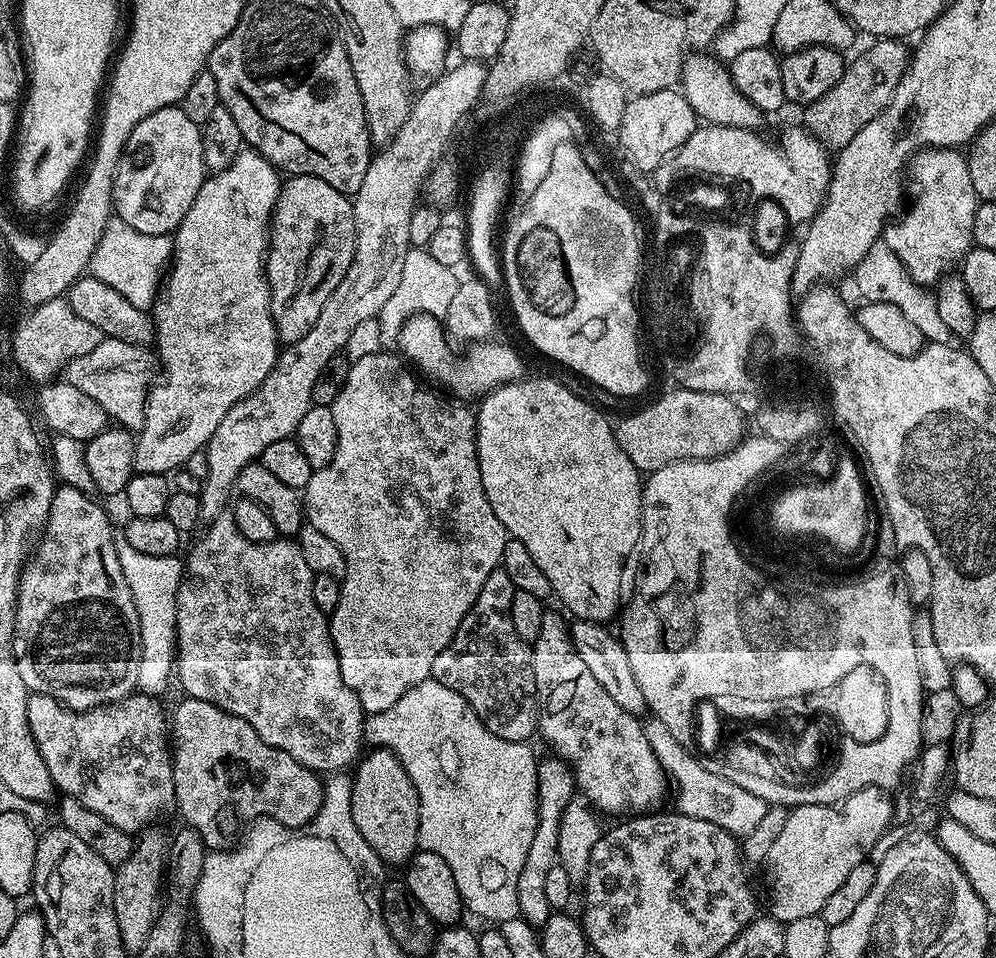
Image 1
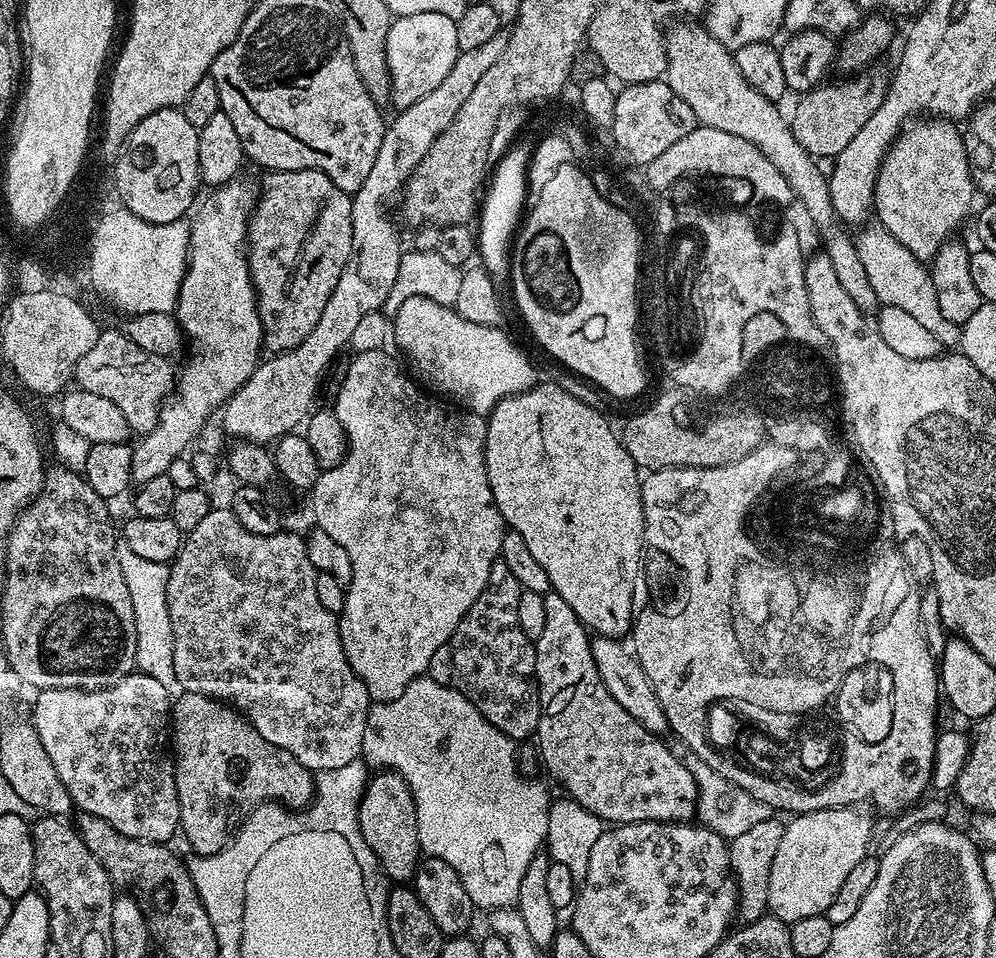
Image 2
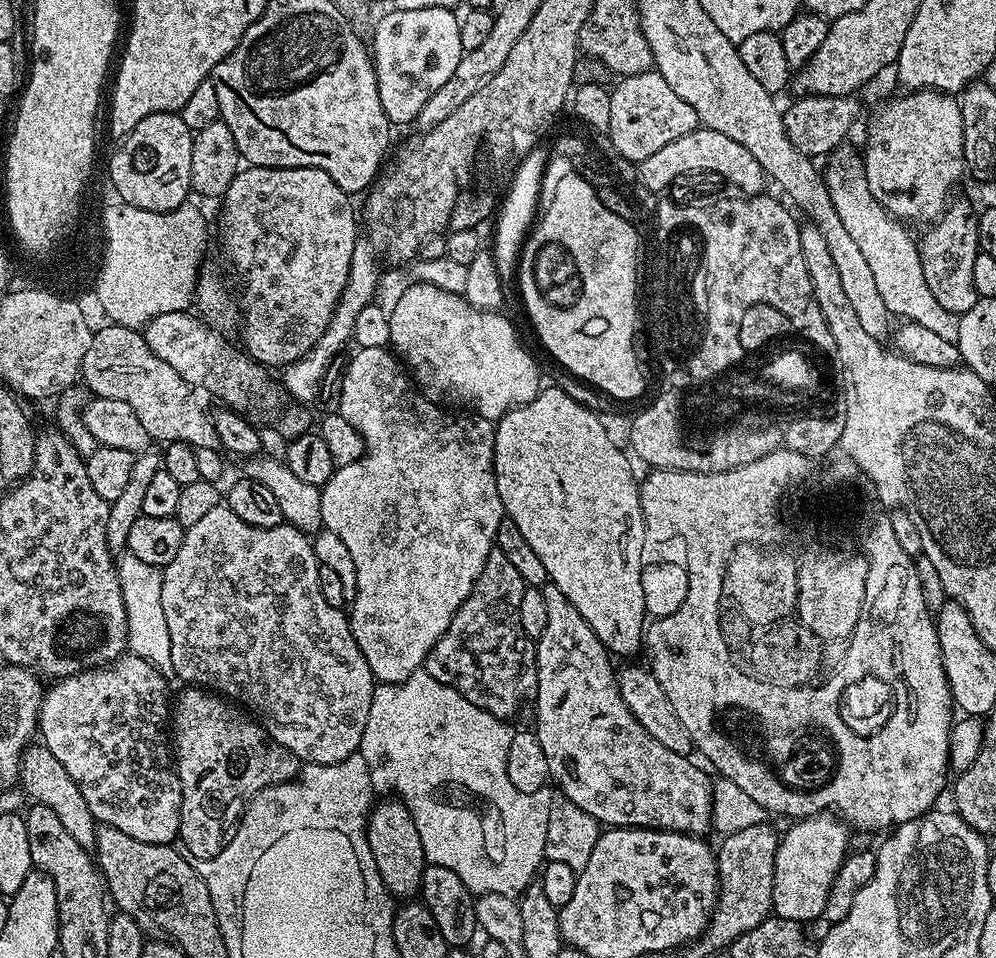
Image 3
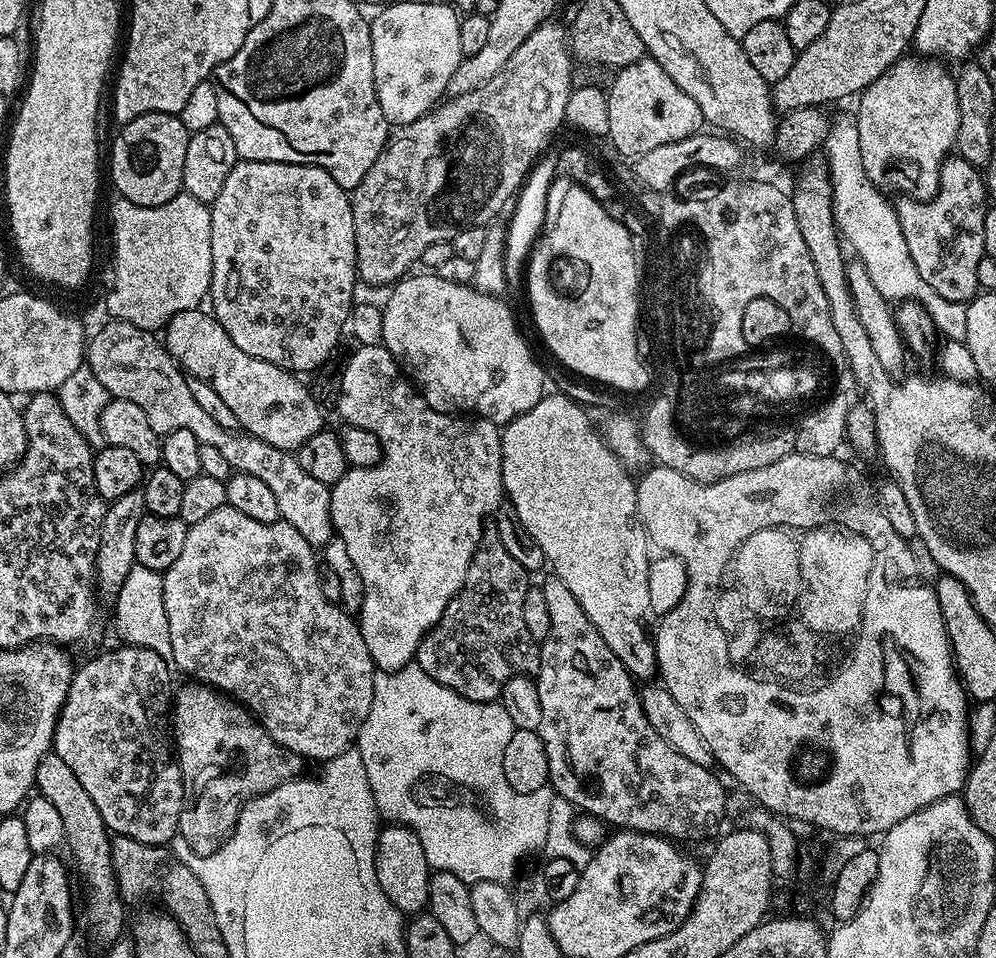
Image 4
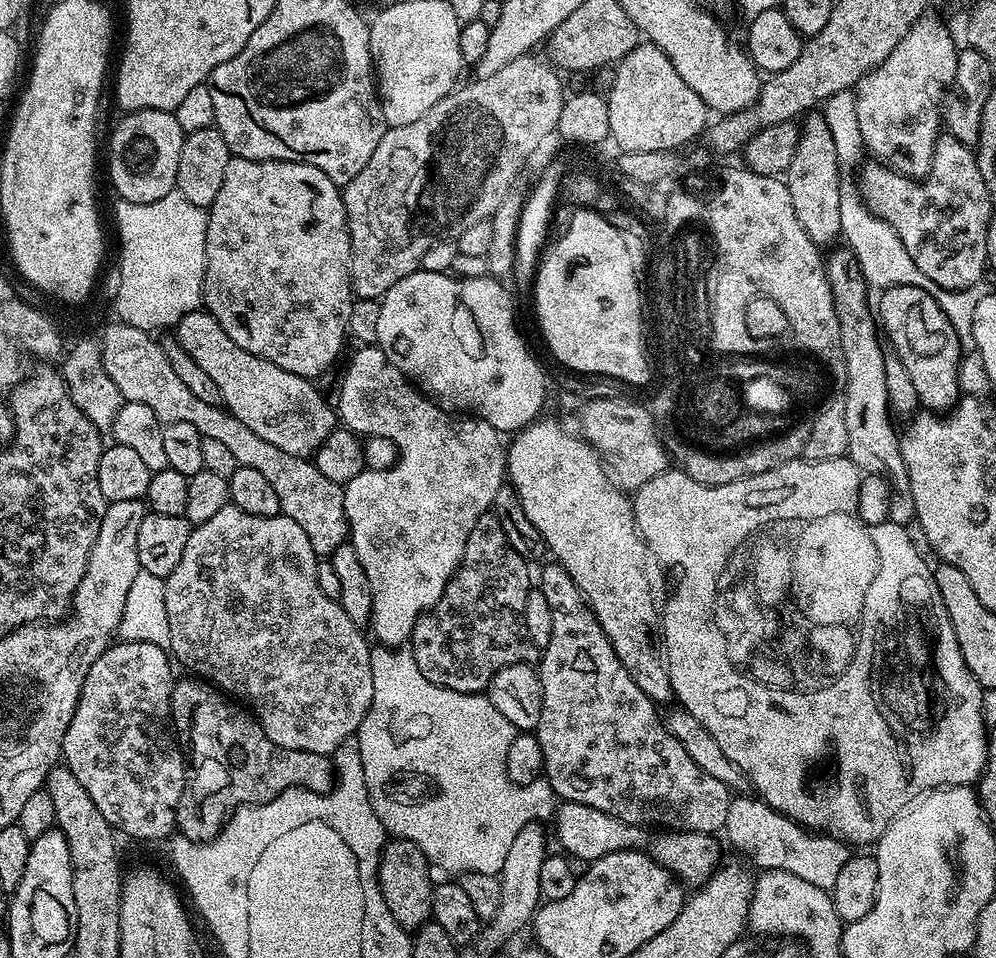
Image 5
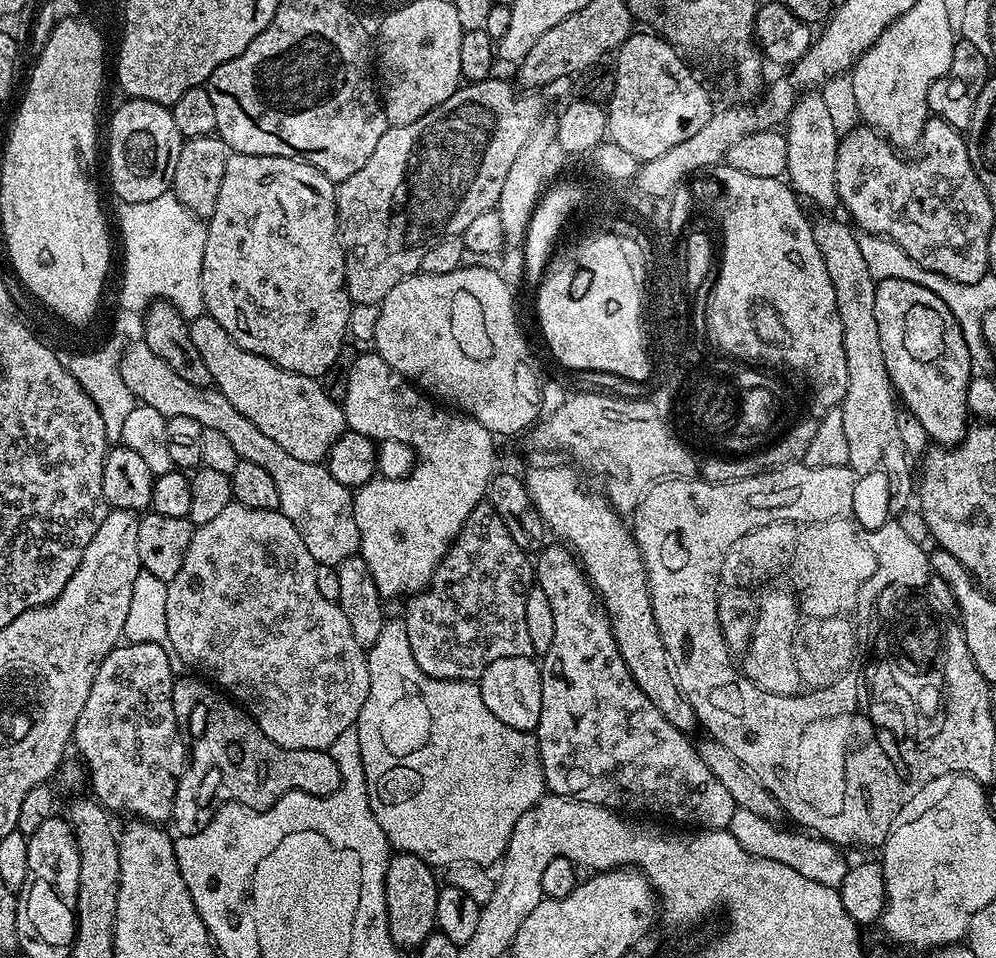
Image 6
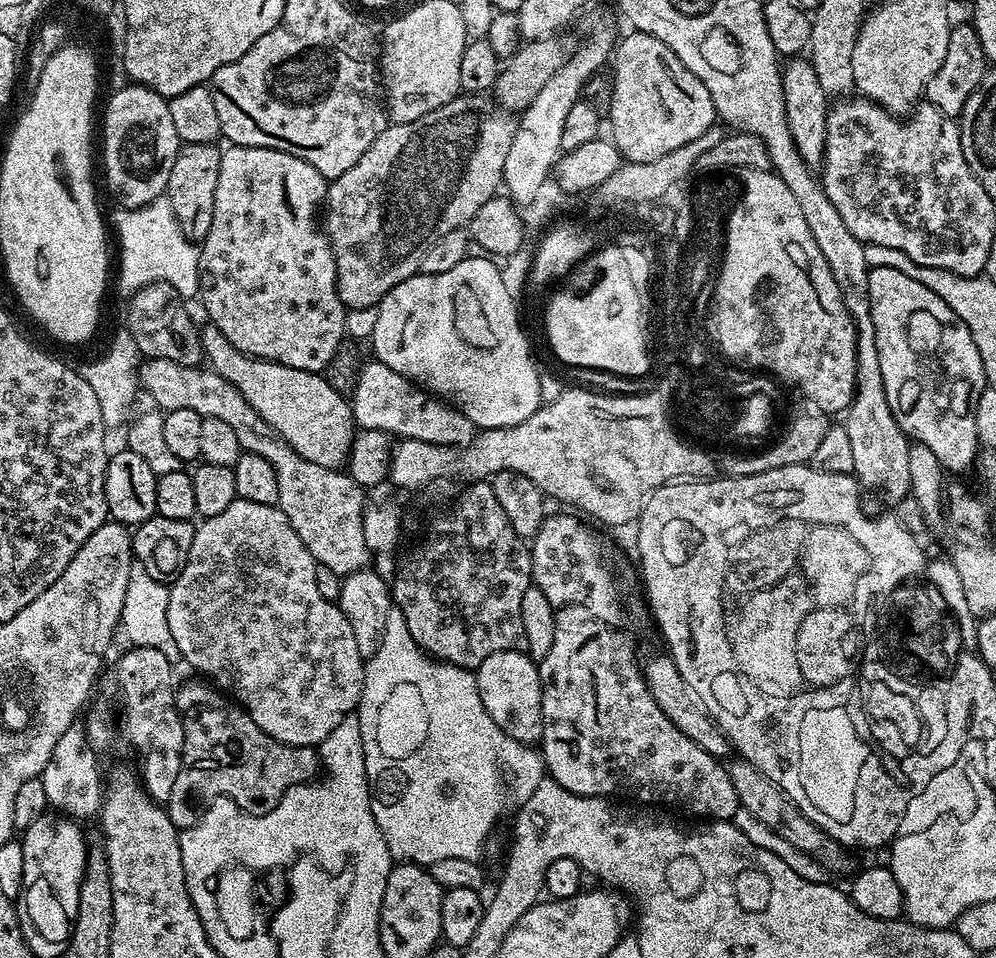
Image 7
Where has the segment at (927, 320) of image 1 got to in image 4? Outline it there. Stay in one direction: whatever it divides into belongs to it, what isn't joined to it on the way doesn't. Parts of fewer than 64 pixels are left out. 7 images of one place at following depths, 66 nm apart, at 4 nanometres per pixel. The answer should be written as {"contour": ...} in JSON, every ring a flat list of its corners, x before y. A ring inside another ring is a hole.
{"contour":[[855,115,840,116,828,125,828,139,822,145,828,151,828,181,832,183,832,209,836,227,847,247,853,248,855,259,866,266,874,286,889,302,917,300,936,323,941,337,950,340,966,338,966,307,958,302,950,302,936,294,928,283,918,274,914,258,910,258,910,249,906,247,906,238,898,222,893,201,870,182,866,166,862,166,862,146,858,142,858,126]]}

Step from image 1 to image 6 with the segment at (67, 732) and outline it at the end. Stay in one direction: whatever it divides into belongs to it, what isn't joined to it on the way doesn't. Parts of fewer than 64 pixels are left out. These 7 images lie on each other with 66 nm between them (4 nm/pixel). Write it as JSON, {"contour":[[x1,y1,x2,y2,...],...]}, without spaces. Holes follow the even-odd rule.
{"contour":[[124,642,104,659,102,666,98,666,98,674,94,674,94,686,90,686,86,706,82,706,82,714,78,714,71,743,74,752,76,748,81,756,79,759,86,769,90,788,92,784,91,795,109,813,125,812,128,818,158,825,172,819,174,798,186,767,186,740,184,744,180,737,182,724,172,705,172,664,174,660,169,649,154,646,154,642]]}

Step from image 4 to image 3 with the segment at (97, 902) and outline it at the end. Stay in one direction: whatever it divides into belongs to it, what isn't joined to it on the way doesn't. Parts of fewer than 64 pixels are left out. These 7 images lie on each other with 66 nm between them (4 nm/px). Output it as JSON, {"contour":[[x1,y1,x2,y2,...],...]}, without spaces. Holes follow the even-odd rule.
{"contour":[[33,743,20,757,18,784,25,797,33,796,31,799,35,803,50,806,50,810,54,810,54,815,61,820,62,826,66,826,66,830,74,834,74,842,78,842,78,846,86,850,95,849,98,825,94,814,90,814,90,806,86,806,86,798,82,798,82,790,78,782,74,782,74,778,66,774,62,762,58,762,58,758,54,758,54,754,50,754,50,750,45,748,43,743]]}

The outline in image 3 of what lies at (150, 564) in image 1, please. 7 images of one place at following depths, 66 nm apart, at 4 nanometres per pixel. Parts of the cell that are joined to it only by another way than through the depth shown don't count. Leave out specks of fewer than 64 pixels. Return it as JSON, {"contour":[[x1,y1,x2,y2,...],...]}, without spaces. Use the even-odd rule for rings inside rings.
{"contour":[[124,554,119,557,116,573,122,586,122,602,126,606,128,652,151,662,164,677,175,677,174,662,170,658,170,630,166,630,166,613,162,610,163,571,150,566,150,562,141,562,131,554]]}

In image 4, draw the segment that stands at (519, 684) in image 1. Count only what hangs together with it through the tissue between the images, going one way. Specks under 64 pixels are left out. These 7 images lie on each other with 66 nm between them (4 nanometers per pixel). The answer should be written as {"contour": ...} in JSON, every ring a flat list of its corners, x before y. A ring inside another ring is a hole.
{"contour":[[485,531,462,590,458,590,440,621,422,638,415,663,434,682,474,702,499,701,510,678,540,671,540,644,526,630,522,618,522,601,529,586,529,573,510,558,498,534]]}

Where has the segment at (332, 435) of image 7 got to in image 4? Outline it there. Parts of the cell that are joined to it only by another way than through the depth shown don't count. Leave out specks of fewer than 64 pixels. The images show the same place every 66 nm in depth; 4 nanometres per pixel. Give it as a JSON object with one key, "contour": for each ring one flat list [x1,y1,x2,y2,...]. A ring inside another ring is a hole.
{"contour":[[199,307,183,310,170,317,162,329,162,343,172,359,180,365,189,377,206,382,214,386,214,390,222,397,222,402,230,406,234,418,238,418,240,428,247,435,256,436,262,442,274,446,283,452,295,453,297,448,306,442,306,438,314,438,325,427,325,413,316,404,309,385,303,384,301,377,295,372,287,372,284,368,274,366,274,362,266,362,262,358,254,358,246,354,246,350,238,350,234,342,230,342,230,334,226,334,224,327,216,321,211,311,202,312]]}

